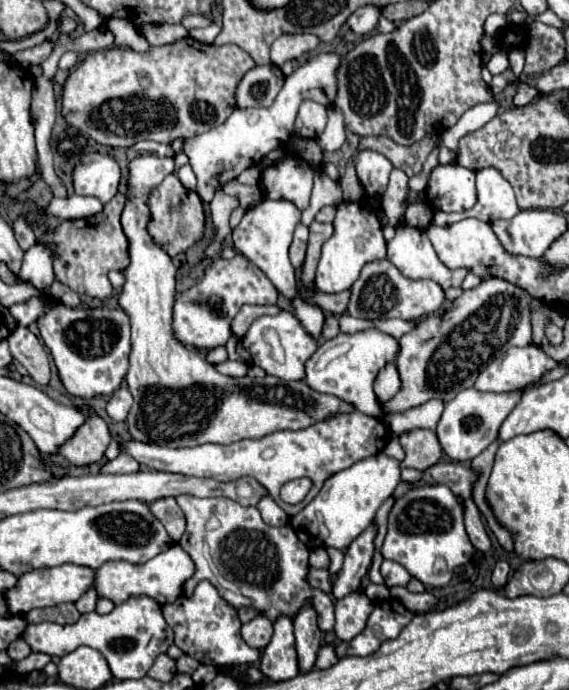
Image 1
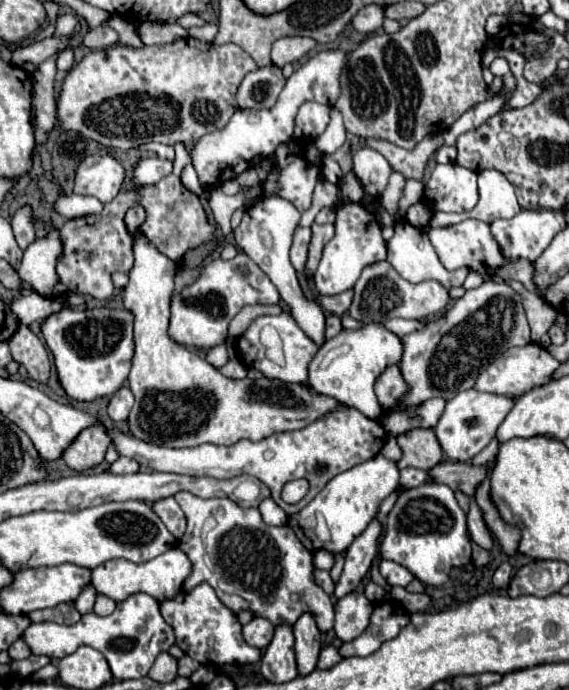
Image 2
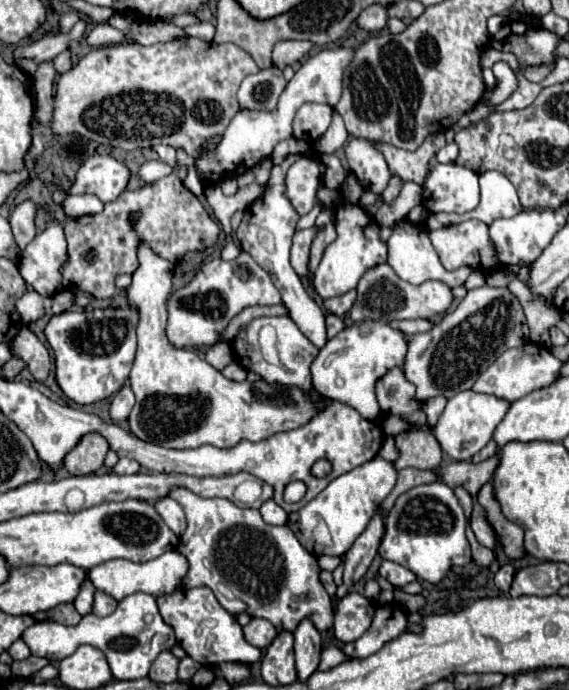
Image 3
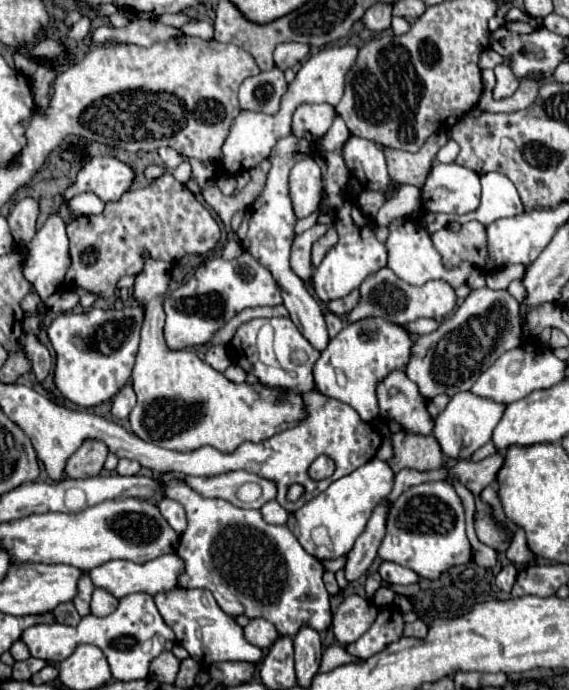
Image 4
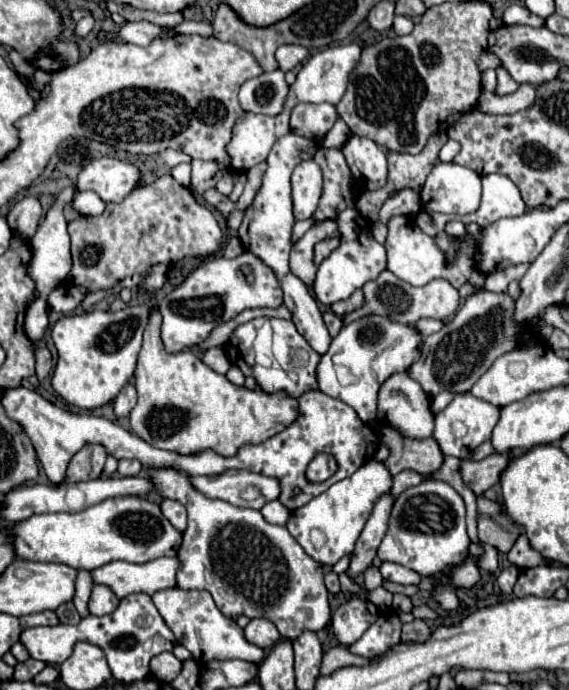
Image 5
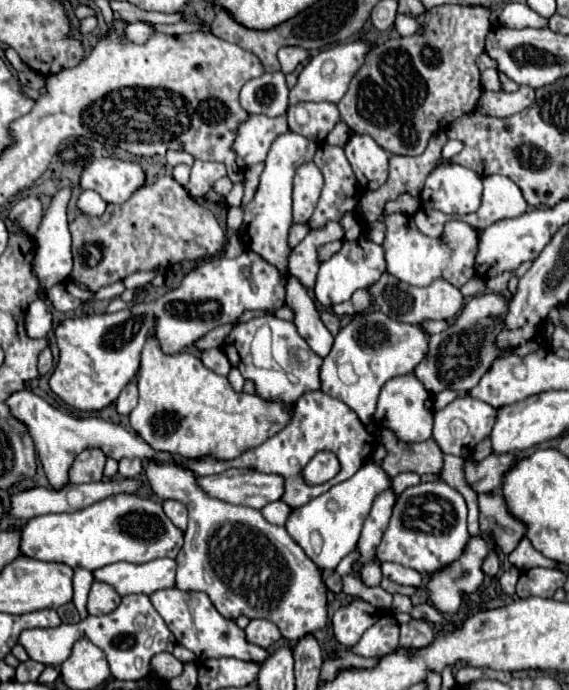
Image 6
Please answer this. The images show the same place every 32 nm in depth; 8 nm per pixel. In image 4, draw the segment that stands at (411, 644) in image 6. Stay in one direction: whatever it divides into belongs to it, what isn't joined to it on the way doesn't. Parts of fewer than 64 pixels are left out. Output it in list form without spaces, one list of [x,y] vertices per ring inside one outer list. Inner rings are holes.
[[[416,620],[412,624],[404,626],[404,636],[412,636],[412,638],[424,638],[428,634],[428,626],[424,620]]]

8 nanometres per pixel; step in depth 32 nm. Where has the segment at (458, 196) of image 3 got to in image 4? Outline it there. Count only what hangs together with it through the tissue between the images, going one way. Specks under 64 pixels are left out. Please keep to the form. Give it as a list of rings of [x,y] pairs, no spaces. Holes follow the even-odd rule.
[[[436,162],[422,186],[422,208],[430,212],[466,214],[480,204],[480,176],[460,164]]]

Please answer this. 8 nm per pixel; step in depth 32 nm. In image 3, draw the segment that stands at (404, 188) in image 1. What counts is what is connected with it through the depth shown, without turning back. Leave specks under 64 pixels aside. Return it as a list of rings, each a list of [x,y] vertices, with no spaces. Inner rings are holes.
[[[392,176],[387,188],[382,193],[384,202],[392,202],[398,197],[398,194],[403,186],[403,181],[397,176]]]

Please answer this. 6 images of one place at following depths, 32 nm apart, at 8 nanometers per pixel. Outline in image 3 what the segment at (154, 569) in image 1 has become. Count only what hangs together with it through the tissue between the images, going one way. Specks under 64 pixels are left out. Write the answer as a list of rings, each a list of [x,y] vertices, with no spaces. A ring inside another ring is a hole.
[[[166,552],[154,560],[148,560],[144,564],[136,564],[130,560],[108,560],[96,568],[92,568],[88,572],[92,584],[96,586],[96,590],[102,590],[106,594],[110,594],[116,600],[122,600],[124,596],[130,596],[134,592],[146,592],[150,596],[162,596],[162,594],[170,594],[174,590],[180,588],[180,580],[184,578],[184,574],[188,572],[188,562],[180,552]]]

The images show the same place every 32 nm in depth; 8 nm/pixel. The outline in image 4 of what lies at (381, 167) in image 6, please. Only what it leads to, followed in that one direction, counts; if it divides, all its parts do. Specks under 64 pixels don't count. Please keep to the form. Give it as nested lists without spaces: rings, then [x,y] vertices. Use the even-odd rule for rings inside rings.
[[[350,136],[342,148],[344,160],[352,176],[368,190],[384,190],[390,182],[386,170],[384,150],[378,148],[372,140]]]

